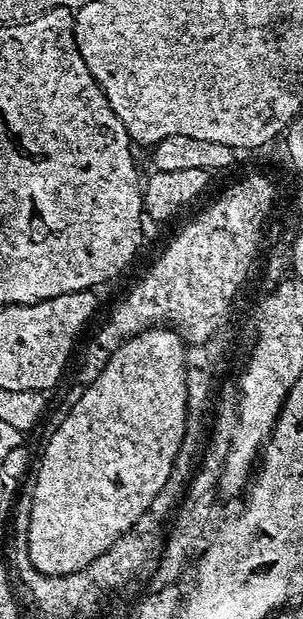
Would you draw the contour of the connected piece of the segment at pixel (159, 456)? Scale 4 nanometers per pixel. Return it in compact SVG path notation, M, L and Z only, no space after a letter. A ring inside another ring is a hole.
M168 327L153 328L110 353L101 376L78 393L79 401L48 438L35 488L30 489L29 562L40 575L71 575L90 566L139 524L141 514L161 494L185 438L188 359L188 345L178 333Z

